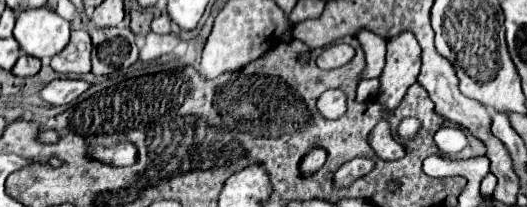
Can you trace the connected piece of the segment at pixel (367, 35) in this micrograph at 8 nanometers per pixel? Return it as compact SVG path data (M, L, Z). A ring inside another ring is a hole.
M360 29L356 33L356 39L362 45L362 51L366 53L366 69L362 71L362 79L372 79L372 77L380 77L382 69L384 69L384 55L386 55L386 41L368 31L368 29Z

